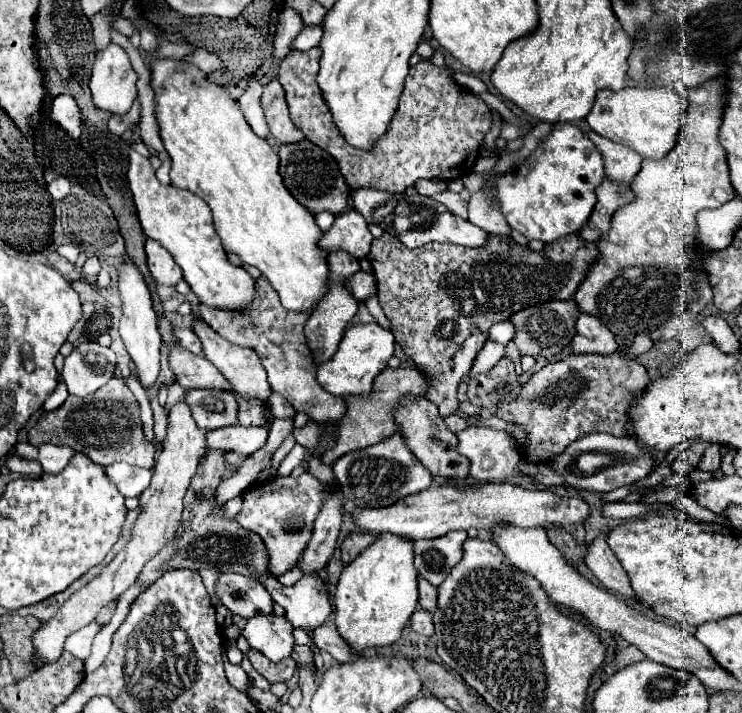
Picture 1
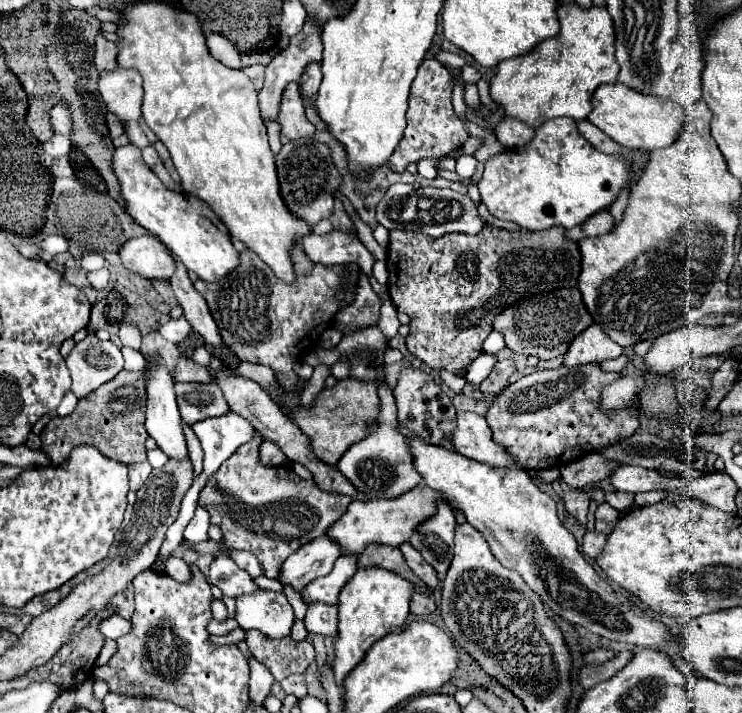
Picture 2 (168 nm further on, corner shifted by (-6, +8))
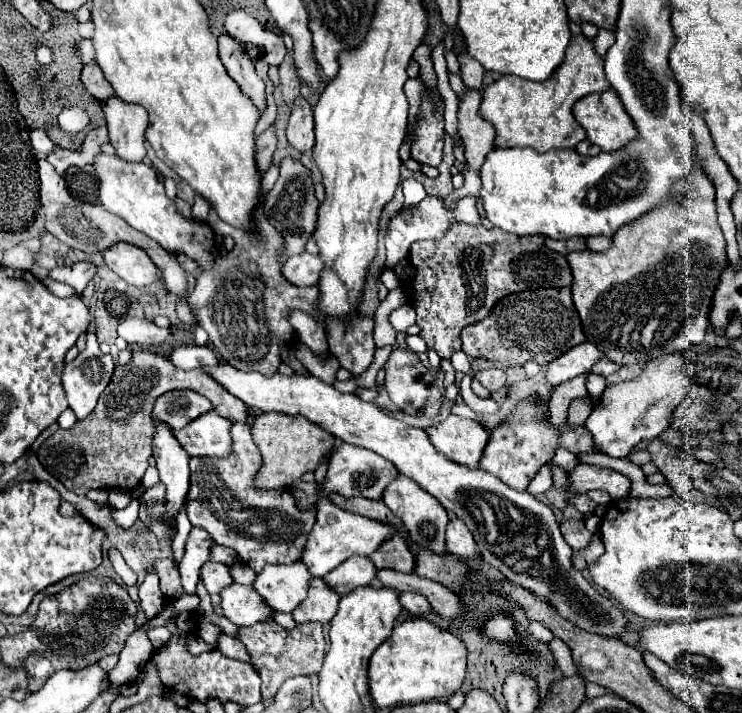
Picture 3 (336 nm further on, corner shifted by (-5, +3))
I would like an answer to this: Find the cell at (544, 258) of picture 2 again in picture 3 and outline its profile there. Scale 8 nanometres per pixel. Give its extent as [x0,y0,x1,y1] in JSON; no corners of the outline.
[399,224,571,358]

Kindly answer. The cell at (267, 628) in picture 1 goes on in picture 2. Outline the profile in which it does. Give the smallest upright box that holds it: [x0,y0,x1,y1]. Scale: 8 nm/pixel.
[236,589,294,639]

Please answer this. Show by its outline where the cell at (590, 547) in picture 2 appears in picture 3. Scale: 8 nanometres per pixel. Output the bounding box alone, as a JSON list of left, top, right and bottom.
[561,520,591,550]

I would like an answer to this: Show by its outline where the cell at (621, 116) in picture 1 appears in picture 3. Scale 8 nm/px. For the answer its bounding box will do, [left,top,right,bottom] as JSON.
[573,90,637,152]

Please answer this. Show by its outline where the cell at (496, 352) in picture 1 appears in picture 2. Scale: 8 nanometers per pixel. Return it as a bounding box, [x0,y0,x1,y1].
[466,355,496,387]

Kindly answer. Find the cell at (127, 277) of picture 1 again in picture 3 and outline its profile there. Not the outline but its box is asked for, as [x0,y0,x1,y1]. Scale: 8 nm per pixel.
[153,422,191,518]

